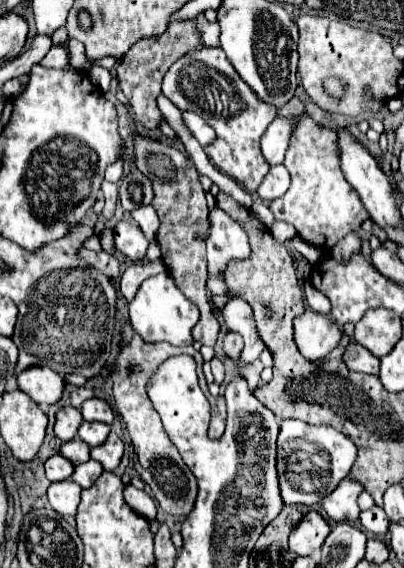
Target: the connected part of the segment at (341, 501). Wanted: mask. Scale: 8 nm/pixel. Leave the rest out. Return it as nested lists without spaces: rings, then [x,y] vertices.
[[[348,479],[340,481],[338,487],[330,495],[326,495],[322,501],[326,515],[332,521],[354,521],[354,519],[358,519],[360,509],[356,505],[356,497],[362,489],[364,487],[360,483],[354,483]]]

